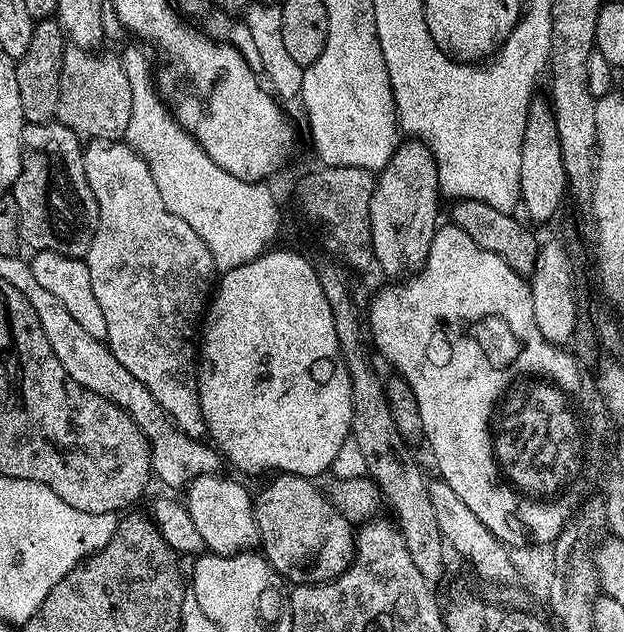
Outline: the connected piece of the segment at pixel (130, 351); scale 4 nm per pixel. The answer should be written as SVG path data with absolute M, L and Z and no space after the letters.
M90 140L84 145L83 155L87 182L97 203L97 229L83 259L91 274L91 290L95 290L103 318L107 318L107 347L131 378L139 378L151 390L151 398L159 402L183 434L204 437L207 429L197 393L197 376L199 329L215 288L211 250L183 218L167 210L149 163L135 149L124 142Z

